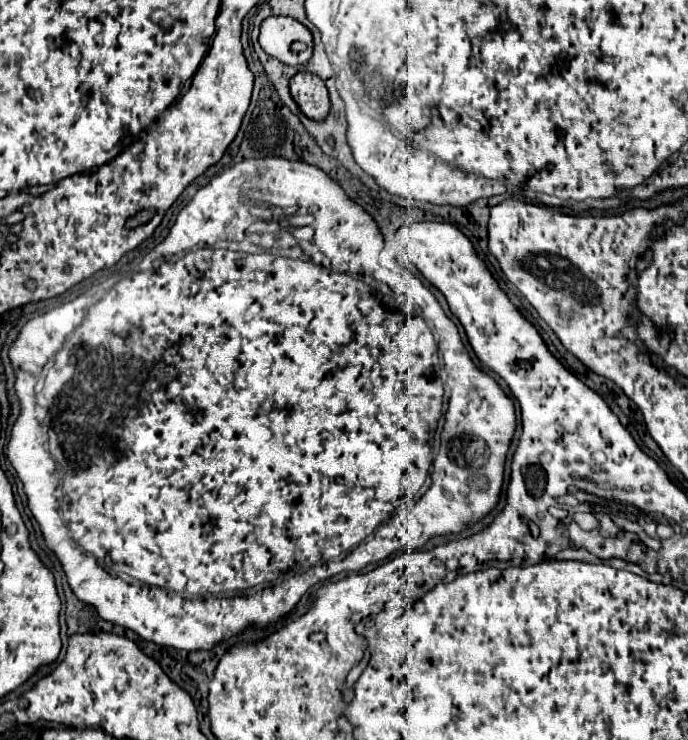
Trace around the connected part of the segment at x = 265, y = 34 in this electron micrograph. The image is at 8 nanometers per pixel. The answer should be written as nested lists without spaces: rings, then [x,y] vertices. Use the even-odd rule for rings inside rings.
[[[270,16],[260,26],[260,46],[276,60],[300,66],[310,60],[314,52],[314,38],[298,20],[288,16]]]

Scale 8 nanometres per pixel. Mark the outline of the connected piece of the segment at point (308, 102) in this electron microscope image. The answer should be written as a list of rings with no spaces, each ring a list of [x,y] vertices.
[[[298,72],[290,80],[290,92],[302,114],[310,120],[326,120],[330,114],[330,98],[324,82],[316,74]]]

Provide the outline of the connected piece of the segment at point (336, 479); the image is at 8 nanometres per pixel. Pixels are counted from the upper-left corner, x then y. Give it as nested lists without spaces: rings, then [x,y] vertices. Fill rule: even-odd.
[[[254,158],[254,160],[244,160],[244,162],[236,164],[236,166],[232,166],[230,170],[222,172],[222,174],[216,176],[208,186],[200,188],[200,190],[194,194],[194,198],[188,202],[188,206],[178,214],[178,218],[176,218],[174,226],[170,228],[168,236],[164,238],[164,242],[160,242],[156,248],[152,249],[152,252],[144,256],[140,263],[140,268],[148,268],[146,272],[138,272],[138,274],[134,274],[134,276],[130,276],[130,278],[120,280],[120,282],[102,298],[102,294],[110,289],[109,283],[106,282],[110,271],[109,269],[101,270],[89,279],[75,285],[63,295],[37,302],[36,304],[42,305],[40,305],[32,315],[21,316],[19,323],[22,325],[22,330],[20,330],[18,340],[16,340],[16,342],[12,344],[12,348],[10,348],[10,360],[12,360],[14,368],[16,368],[16,394],[18,394],[18,398],[20,398],[22,412],[20,412],[20,418],[16,420],[16,424],[14,424],[14,428],[12,428],[12,438],[10,438],[10,442],[8,442],[6,456],[8,456],[8,460],[12,462],[14,470],[18,472],[18,478],[20,478],[22,484],[24,484],[24,492],[26,492],[26,496],[28,496],[28,506],[30,506],[34,518],[36,518],[38,524],[40,524],[40,530],[42,530],[42,534],[44,534],[44,538],[46,538],[48,548],[54,550],[54,554],[56,554],[58,560],[62,562],[62,568],[64,568],[64,572],[66,572],[66,576],[68,576],[68,584],[70,584],[72,592],[78,596],[78,600],[82,600],[82,602],[86,602],[86,604],[92,604],[92,606],[98,610],[100,618],[104,618],[104,620],[108,620],[108,622],[112,622],[112,624],[130,628],[130,630],[134,630],[136,634],[140,634],[142,638],[152,640],[152,642],[162,644],[162,646],[172,646],[172,648],[180,648],[180,650],[210,650],[216,642],[220,642],[220,640],[224,640],[224,638],[230,638],[232,634],[238,634],[238,632],[244,630],[248,624],[266,626],[266,624],[270,624],[270,622],[280,620],[284,614],[288,614],[288,612],[298,604],[298,600],[302,598],[302,594],[304,594],[308,588],[312,588],[314,584],[318,584],[318,582],[322,582],[322,580],[326,580],[326,578],[330,578],[330,576],[336,576],[336,574],[340,574],[340,572],[356,572],[356,570],[362,570],[366,564],[384,560],[388,554],[392,554],[392,552],[396,552],[396,550],[400,550],[400,548],[412,548],[412,550],[414,550],[414,548],[422,548],[422,546],[426,544],[426,540],[432,538],[432,536],[450,534],[450,532],[460,532],[460,530],[464,530],[466,524],[470,524],[470,522],[482,518],[486,512],[490,512],[490,510],[498,504],[498,496],[500,496],[500,490],[502,490],[504,462],[506,462],[506,454],[508,454],[510,440],[512,440],[514,430],[516,430],[516,416],[514,416],[516,410],[514,410],[514,402],[502,392],[502,388],[494,382],[492,376],[484,374],[482,370],[478,370],[478,368],[474,366],[472,358],[468,356],[468,352],[466,352],[464,346],[462,346],[462,340],[460,340],[460,334],[458,334],[456,324],[444,314],[444,310],[440,308],[440,304],[436,302],[436,298],[432,296],[432,292],[430,292],[428,288],[424,288],[424,284],[422,284],[413,273],[402,267],[396,261],[395,257],[391,257],[391,252],[385,252],[385,256],[381,256],[384,246],[385,241],[382,234],[378,232],[376,222],[374,222],[358,204],[354,204],[354,202],[344,194],[344,190],[342,190],[334,180],[330,180],[320,168],[310,166],[310,164],[306,164],[306,162],[300,162],[300,160],[290,162],[290,160],[286,160],[286,158]],[[254,202],[266,206],[278,206],[278,204],[300,204],[302,208],[318,206],[318,214],[316,214],[316,234],[314,234],[312,242],[288,240],[288,246],[294,246],[294,244],[300,246],[302,252],[304,252],[306,256],[310,256],[308,260],[282,258],[282,256],[274,256],[274,254],[270,254],[270,252],[266,252],[266,254],[254,254],[254,256],[252,256],[252,254],[230,252],[230,250],[214,250],[214,248],[196,250],[198,246],[216,246],[216,244],[222,242],[222,240],[240,242],[241,231],[243,233],[243,231],[255,221],[254,217],[250,214],[250,208],[254,206]],[[184,250],[196,250],[196,252],[188,252],[184,258],[180,258],[180,260],[176,260],[176,262],[166,262],[166,264],[162,264],[162,260],[168,260],[168,258],[172,258],[172,256],[178,256],[178,254],[182,254]],[[362,276],[372,276],[374,280],[378,280],[378,282],[382,282],[382,284],[388,284],[390,290],[392,290],[396,296],[404,296],[406,300],[402,300],[402,310],[398,308],[394,296],[388,294],[388,288],[386,288],[386,292],[384,292],[384,288],[380,288],[378,282],[366,282]],[[42,368],[45,369],[46,376],[40,386],[42,390],[38,392],[38,404],[40,404],[40,406],[38,404],[36,406],[36,392],[34,392],[34,386],[36,388],[36,376],[34,376],[34,374],[40,372]],[[444,388],[450,388],[448,412],[446,412],[446,424],[444,424],[442,434],[440,434],[440,438],[442,438],[440,450],[438,450],[438,454],[436,454],[436,458],[434,458],[434,464],[432,464],[432,438],[434,438],[436,422],[438,422],[440,412],[442,412],[442,394],[444,394]],[[76,420],[84,420],[84,426],[76,426]],[[430,464],[432,464],[432,474],[430,474],[430,476],[432,476],[432,484],[430,484],[430,488],[416,501],[404,500],[404,498],[408,498],[408,496],[414,496],[414,494],[420,490],[420,486],[422,486],[424,480],[426,480],[426,474],[428,474]],[[196,488],[198,488],[200,492],[204,492],[204,494],[194,494],[192,490],[196,490]],[[74,540],[76,540],[80,546],[74,544]],[[90,552],[92,552],[102,564],[110,566],[114,574],[130,576],[130,578],[136,578],[138,582],[144,582],[144,584],[150,584],[150,586],[160,586],[160,588],[168,588],[168,590],[176,590],[176,592],[186,592],[186,594],[194,594],[194,596],[202,596],[202,594],[216,594],[216,596],[202,596],[202,600],[198,600],[198,598],[186,600],[186,598],[178,596],[176,592],[166,592],[166,590],[160,590],[160,588],[146,588],[146,586],[140,586],[140,584],[126,584],[122,578],[118,578],[118,576],[106,572],[106,570],[96,562],[96,558],[89,554]],[[248,588],[252,588],[252,590],[256,590],[256,592],[250,592],[250,596],[220,596],[220,592],[222,592],[222,594],[232,594],[232,592],[248,590]]]

